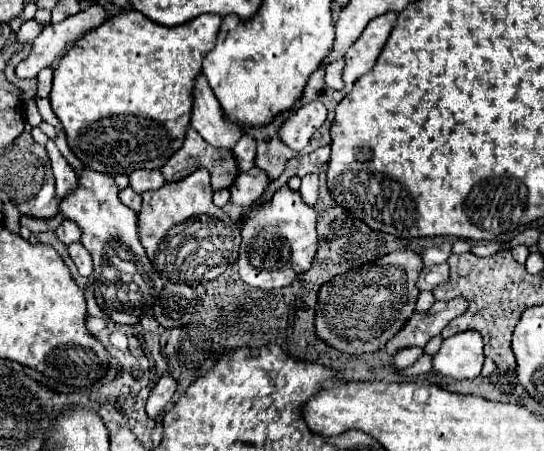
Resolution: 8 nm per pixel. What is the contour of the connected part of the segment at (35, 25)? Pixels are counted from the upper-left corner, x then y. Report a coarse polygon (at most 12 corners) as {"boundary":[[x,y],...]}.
{"boundary":[[25,20],[17,40],[21,44],[33,42],[33,36],[43,30],[43,24]]}

